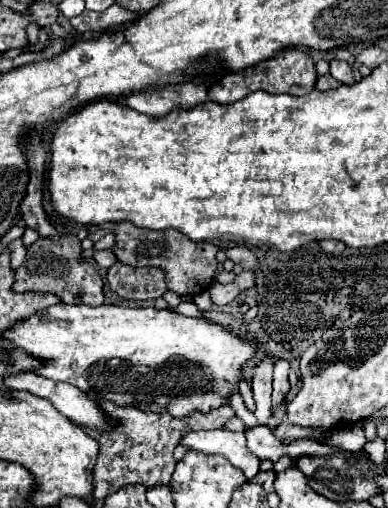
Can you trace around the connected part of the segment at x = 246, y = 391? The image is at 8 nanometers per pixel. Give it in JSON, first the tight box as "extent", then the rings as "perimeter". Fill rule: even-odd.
{"extent":[239,378,255,412],"perimeter":[[[242,378],[241,382],[239,382],[239,393],[241,394],[247,408],[254,412],[255,401],[253,398],[251,385],[245,378]]]}

